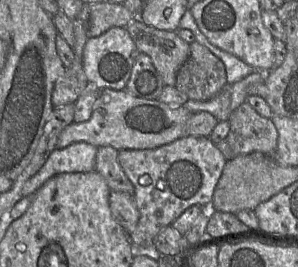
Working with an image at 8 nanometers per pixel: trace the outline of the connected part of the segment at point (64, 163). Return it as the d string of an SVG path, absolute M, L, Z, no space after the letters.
M76 142L65 148L55 148L43 166L24 182L22 194L34 195L48 179L58 174L94 170L97 149L96 146L87 142Z

